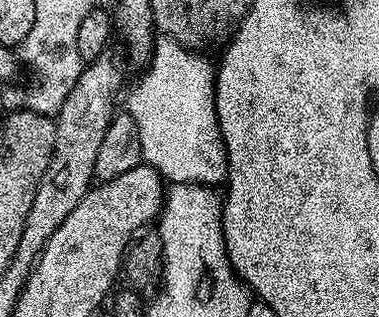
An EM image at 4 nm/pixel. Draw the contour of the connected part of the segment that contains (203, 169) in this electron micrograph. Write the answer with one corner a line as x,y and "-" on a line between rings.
161,35
156,43
152,45
152,56
148,60
144,72
140,76
140,81
132,88
132,93
128,96
126,111
134,118
134,126
138,126
138,142
142,142
142,160
149,168
152,168
159,176
163,176
169,185
174,184
207,184
211,185
212,180
216,180
225,175
228,171
228,156
224,152
224,139
220,136
220,123
216,117
216,73
214,64
207,60
207,55
199,51
183,48
177,40
171,40
166,35

